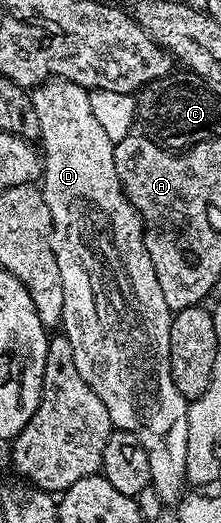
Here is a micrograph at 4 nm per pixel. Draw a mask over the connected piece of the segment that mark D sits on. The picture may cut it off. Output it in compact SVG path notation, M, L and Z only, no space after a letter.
M49 78L43 84L37 84L30 92L40 127L38 144L42 149L43 159L42 191L46 205L50 208L50 217L53 219L51 238L53 257L57 260L58 272L61 274L64 303L62 306L62 334L70 342L70 350L74 350L74 366L78 366L78 374L82 374L86 386L90 386L90 390L94 394L98 394L98 398L102 398L102 406L106 406L106 410L110 414L113 429L134 434L134 438L138 438L138 442L142 442L142 446L146 450L146 458L150 458L150 478L152 479L150 486L156 491L158 498L162 498L162 502L166 506L172 506L183 497L186 491L188 478L186 438L188 437L188 406L190 403L178 390L178 386L174 386L174 378L170 374L170 326L174 314L166 306L166 298L162 298L162 286L158 286L158 274L154 274L154 262L150 262L150 254L146 250L142 218L136 207L128 200L128 195L124 193L124 187L118 178L118 166L114 166L116 145L106 135L106 130L102 130L102 125L94 118L94 114L90 110L88 94L89 89L59 78Z

